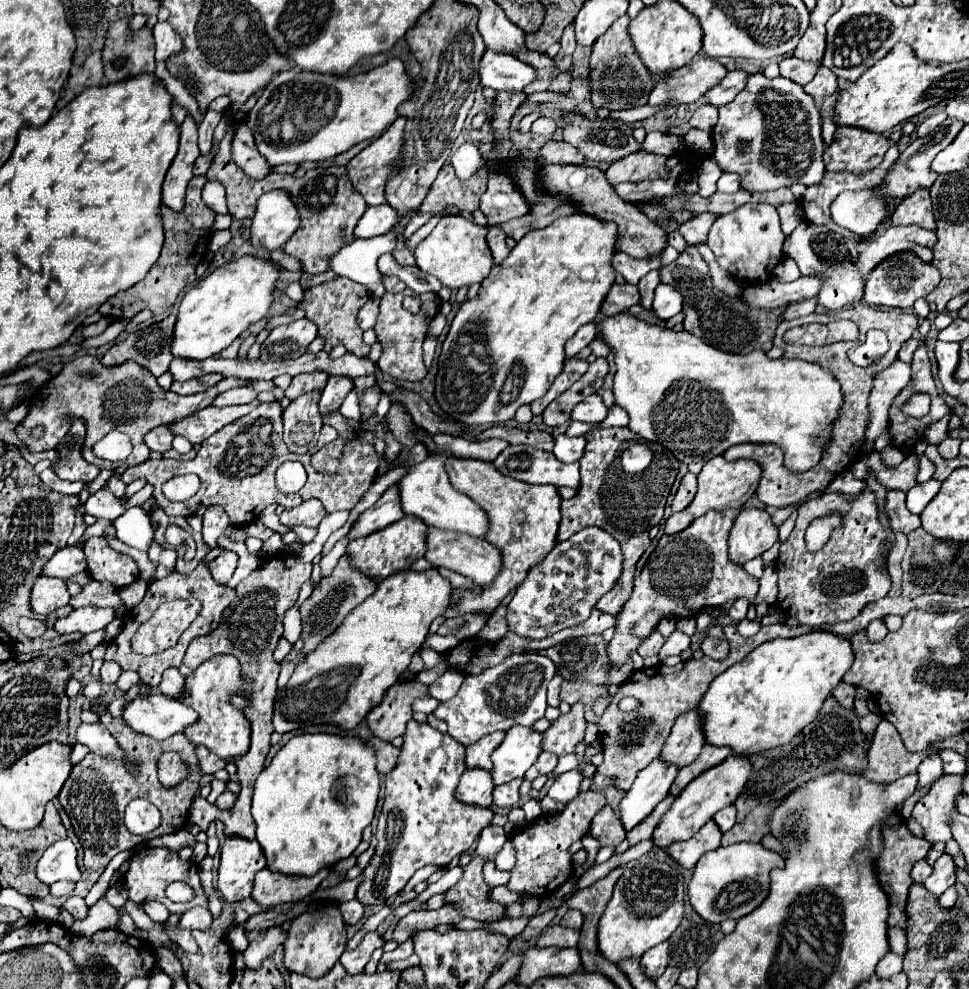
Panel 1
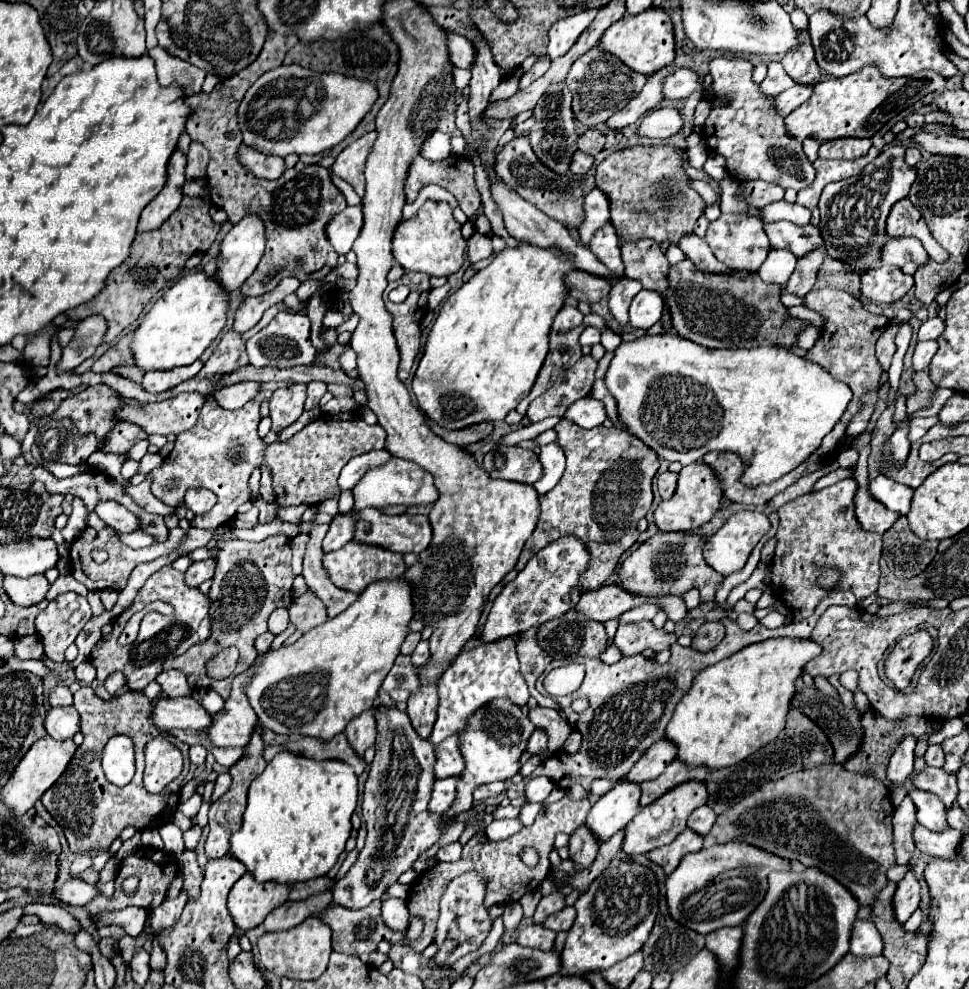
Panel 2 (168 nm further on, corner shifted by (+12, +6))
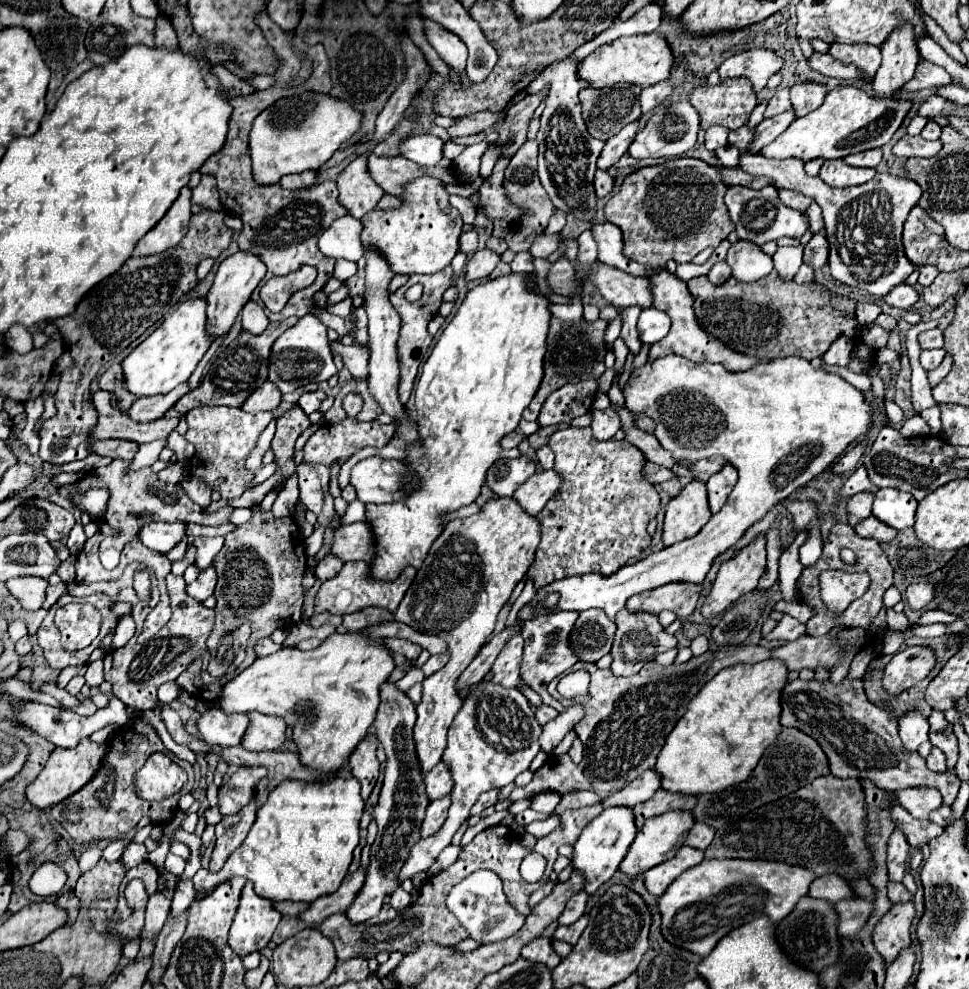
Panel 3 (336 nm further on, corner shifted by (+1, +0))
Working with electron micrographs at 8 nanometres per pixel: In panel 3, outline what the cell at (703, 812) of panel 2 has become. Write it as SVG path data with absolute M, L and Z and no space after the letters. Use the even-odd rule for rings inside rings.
M695 824L695 826L689 830L689 834L687 834L685 846L697 848L697 850L705 850L705 848L711 844L713 834L715 834L715 830L707 828L707 824Z

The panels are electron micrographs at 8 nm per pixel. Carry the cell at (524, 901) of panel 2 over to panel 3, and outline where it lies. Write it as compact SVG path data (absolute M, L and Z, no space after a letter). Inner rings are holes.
M587 914L581 916L581 918L579 918L575 924L571 924L571 926L559 926L559 928L555 930L555 936L553 936L553 938L555 938L555 940L563 940L563 942L575 946L577 940L579 940L579 936L583 934L585 926L587 926Z

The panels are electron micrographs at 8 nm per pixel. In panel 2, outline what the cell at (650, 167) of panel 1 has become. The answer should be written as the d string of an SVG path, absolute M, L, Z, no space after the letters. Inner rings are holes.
M632 146L618 152L612 152L604 162L596 168L596 186L604 190L610 198L610 210L612 210L612 224L622 240L640 240L640 238L652 238L658 244L664 240L670 240L672 244L678 244L680 236L688 230L694 230L696 220L700 218L704 206L704 200L698 192L694 192L688 186L690 176L684 172L680 154L672 146Z

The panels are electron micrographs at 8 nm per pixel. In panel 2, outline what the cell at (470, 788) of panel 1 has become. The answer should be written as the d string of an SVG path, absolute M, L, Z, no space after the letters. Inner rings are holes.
M458 776L436 780L434 792L432 792L432 802L430 802L430 810L432 812L440 812L442 814L442 812L446 812L456 802L458 780L460 780Z

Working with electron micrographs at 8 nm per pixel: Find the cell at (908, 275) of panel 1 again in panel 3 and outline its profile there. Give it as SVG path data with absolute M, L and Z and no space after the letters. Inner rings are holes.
M899 284L899 288L891 290L891 296L885 296L885 302L897 308L903 308L903 310L913 308L917 300L919 300L919 292L909 284Z

